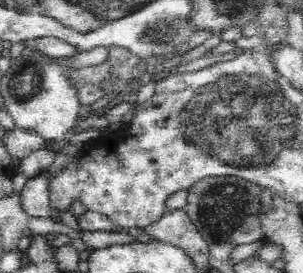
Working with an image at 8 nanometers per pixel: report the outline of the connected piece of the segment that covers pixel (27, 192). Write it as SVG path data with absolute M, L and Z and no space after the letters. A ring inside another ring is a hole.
M44 175L30 178L19 193L20 205L29 217L48 217L49 191Z

